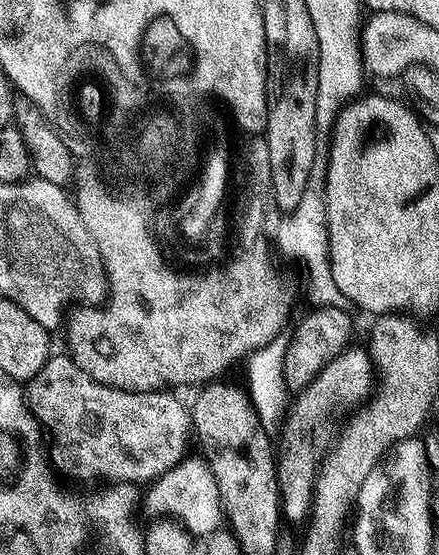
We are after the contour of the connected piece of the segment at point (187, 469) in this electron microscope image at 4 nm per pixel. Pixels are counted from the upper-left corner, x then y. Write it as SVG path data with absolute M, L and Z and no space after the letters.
M187 455L147 488L150 489L144 492L144 508L151 512L151 517L178 520L195 538L205 538L223 527L224 513L221 500L216 498L214 475L210 463L201 455Z

